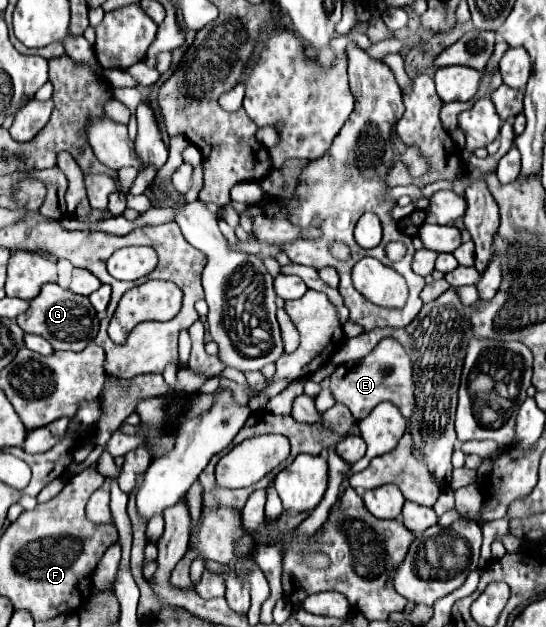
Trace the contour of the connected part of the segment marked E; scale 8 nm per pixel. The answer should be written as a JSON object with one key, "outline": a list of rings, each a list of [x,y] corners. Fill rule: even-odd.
{"outline":[[[382,339],[368,357],[354,363],[338,365],[330,377],[330,391],[336,403],[344,403],[356,419],[368,417],[368,413],[380,403],[394,403],[400,413],[408,419],[414,411],[414,381],[412,381],[412,359],[396,339]]]}

